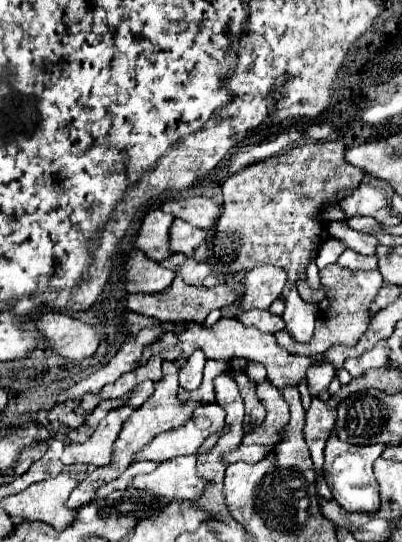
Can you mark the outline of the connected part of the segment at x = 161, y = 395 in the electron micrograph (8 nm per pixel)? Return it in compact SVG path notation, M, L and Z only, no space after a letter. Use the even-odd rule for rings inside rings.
M165 360L165 362L163 362L163 380L155 384L153 396L151 396L143 406L139 406L139 408L133 412L133 416L129 416L129 420L125 422L125 428L121 430L121 434L119 434L119 438L117 438L117 442L115 442L115 450L113 450L113 460L111 460L111 464L109 464L109 466L103 466L103 468L91 470L91 472L87 474L87 478L79 482L79 486L71 492L71 496L69 496L69 500L67 500L67 506L69 506L69 508L79 508L79 506L91 502L93 496L95 496L95 490L97 490L101 484L115 480L117 476L121 476L121 474L127 470L127 466L129 466L131 460L133 460L133 452L135 452L135 450L143 448L143 446L145 446L149 440L153 440L157 434L167 432L167 430L173 430L173 428L185 424L185 420L189 420L189 416L193 416L193 410L195 410L197 406L203 406L203 404L197 402L197 400L187 400L187 402L177 400L177 392L179 392L179 380L177 380L177 378L179 378L179 368L177 368L173 362Z

